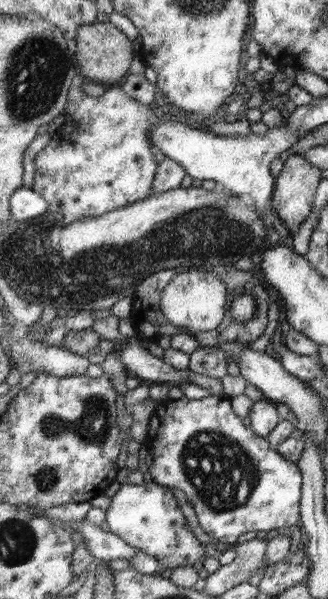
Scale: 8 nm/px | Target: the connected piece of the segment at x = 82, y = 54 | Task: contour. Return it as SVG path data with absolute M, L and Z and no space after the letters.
M94 22L82 24L78 28L76 51L78 67L82 69L82 76L90 82L96 84L118 83L126 73L130 71L130 59L134 57L132 51L132 41L120 31L120 28L114 27L111 22Z

